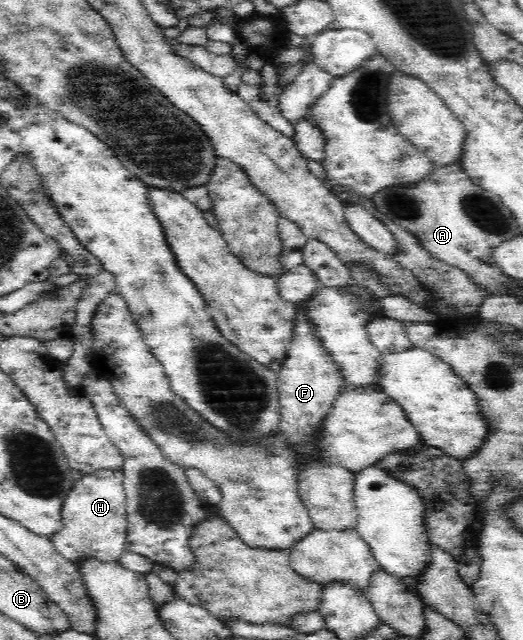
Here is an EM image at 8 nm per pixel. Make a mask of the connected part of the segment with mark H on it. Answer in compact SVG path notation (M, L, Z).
M117 468L101 469L93 475L83 475L75 481L63 507L63 518L67 529L51 539L54 548L65 559L78 566L85 565L89 561L98 561L105 565L121 565L129 527L123 479L123 469Z

